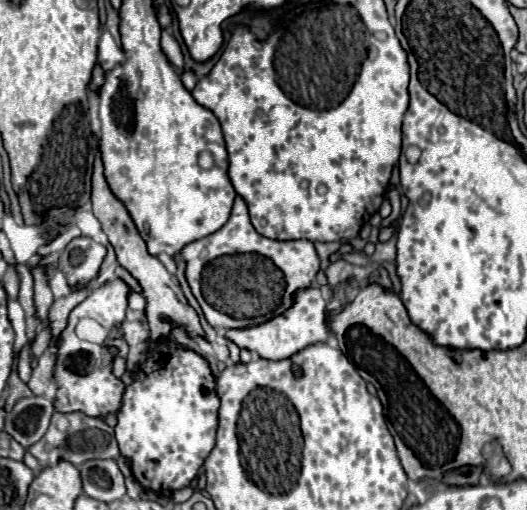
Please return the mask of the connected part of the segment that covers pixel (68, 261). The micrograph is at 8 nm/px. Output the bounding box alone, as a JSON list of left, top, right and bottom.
[59,238,105,290]

